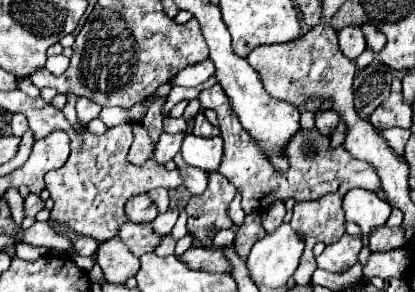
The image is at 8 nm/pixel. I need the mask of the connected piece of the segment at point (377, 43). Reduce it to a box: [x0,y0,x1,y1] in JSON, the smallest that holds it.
[361,24,387,52]

